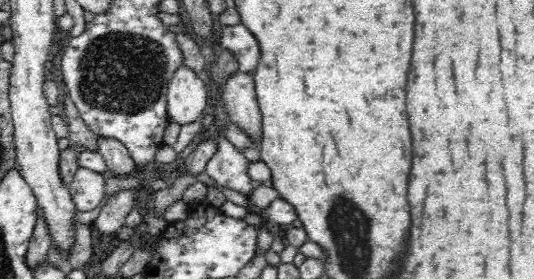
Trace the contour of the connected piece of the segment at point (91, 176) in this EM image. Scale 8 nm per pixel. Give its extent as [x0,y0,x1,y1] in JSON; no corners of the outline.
[69,166,104,210]

